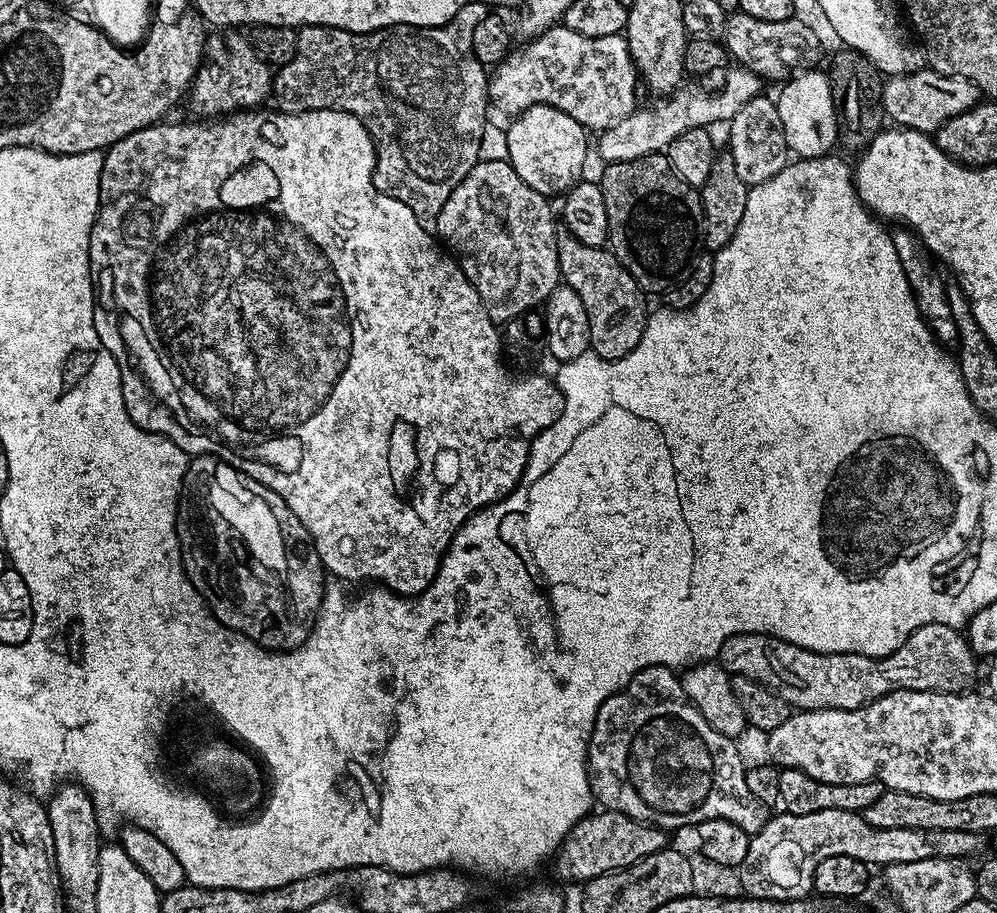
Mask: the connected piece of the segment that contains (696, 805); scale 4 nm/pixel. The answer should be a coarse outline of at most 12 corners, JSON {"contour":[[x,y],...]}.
{"contour":[[650,666],[598,710],[601,809],[673,830],[770,812],[746,763]]}

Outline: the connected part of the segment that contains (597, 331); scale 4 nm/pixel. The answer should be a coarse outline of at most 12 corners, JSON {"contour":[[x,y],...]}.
{"contour":[[557,231],[560,279],[582,298],[591,351],[642,338],[636,280],[607,247]]}

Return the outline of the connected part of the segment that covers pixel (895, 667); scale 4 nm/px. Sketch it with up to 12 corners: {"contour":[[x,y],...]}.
{"contour":[[927,624],[889,656],[740,632],[718,663],[796,710],[963,692],[967,635]]}

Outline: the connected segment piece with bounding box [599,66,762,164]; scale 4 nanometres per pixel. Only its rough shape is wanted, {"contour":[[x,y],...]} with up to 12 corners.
{"contour":[[733,67],[720,92],[684,82],[603,129],[601,161],[663,153],[686,130],[731,122],[761,95]]}

